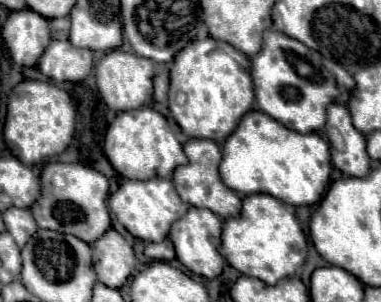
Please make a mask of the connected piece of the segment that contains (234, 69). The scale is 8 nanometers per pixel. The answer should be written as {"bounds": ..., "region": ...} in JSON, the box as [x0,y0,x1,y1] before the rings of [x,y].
{"bounds":[168,38,254,144],"region":[[[214,38],[190,42],[174,58],[168,102],[174,120],[188,138],[206,138],[222,144],[254,102],[248,56]]]}

